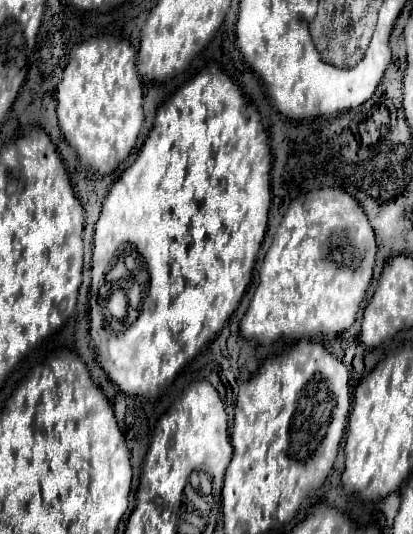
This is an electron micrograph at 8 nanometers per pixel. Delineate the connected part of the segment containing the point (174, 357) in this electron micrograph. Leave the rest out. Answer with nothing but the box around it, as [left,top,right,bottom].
[90,67,272,397]

